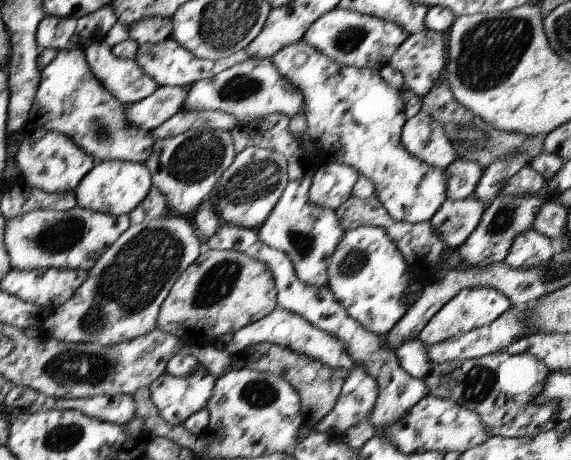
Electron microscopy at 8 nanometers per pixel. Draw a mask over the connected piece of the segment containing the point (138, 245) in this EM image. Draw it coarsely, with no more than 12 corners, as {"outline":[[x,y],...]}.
{"outline":[[185,216],[131,225],[42,332],[113,346],[157,327],[201,254]]}

